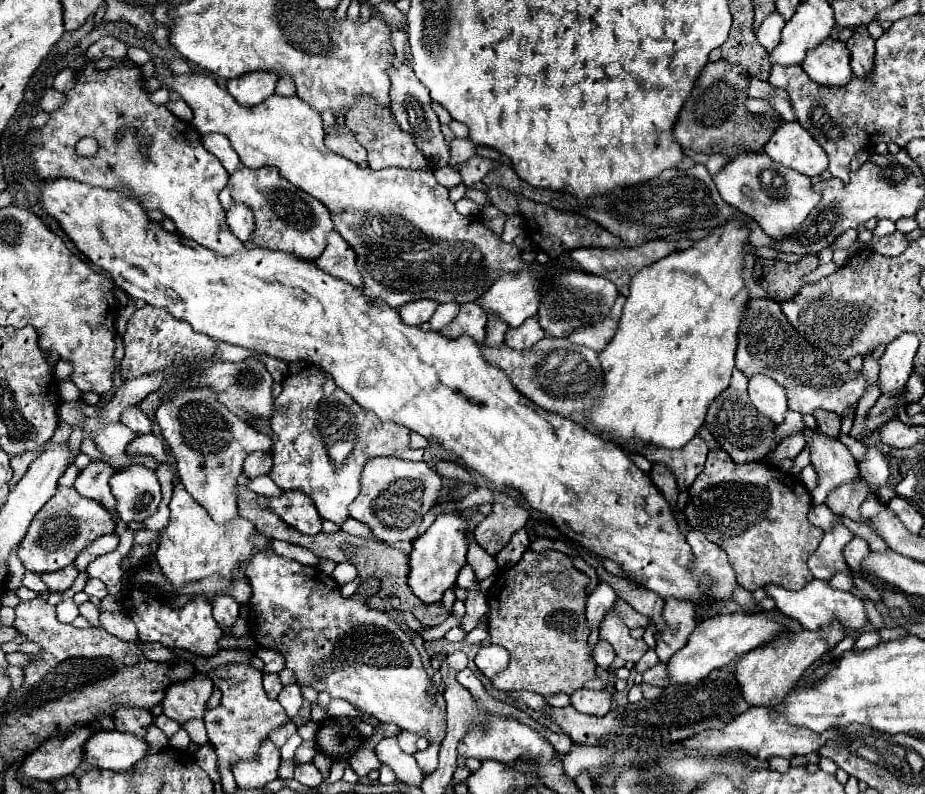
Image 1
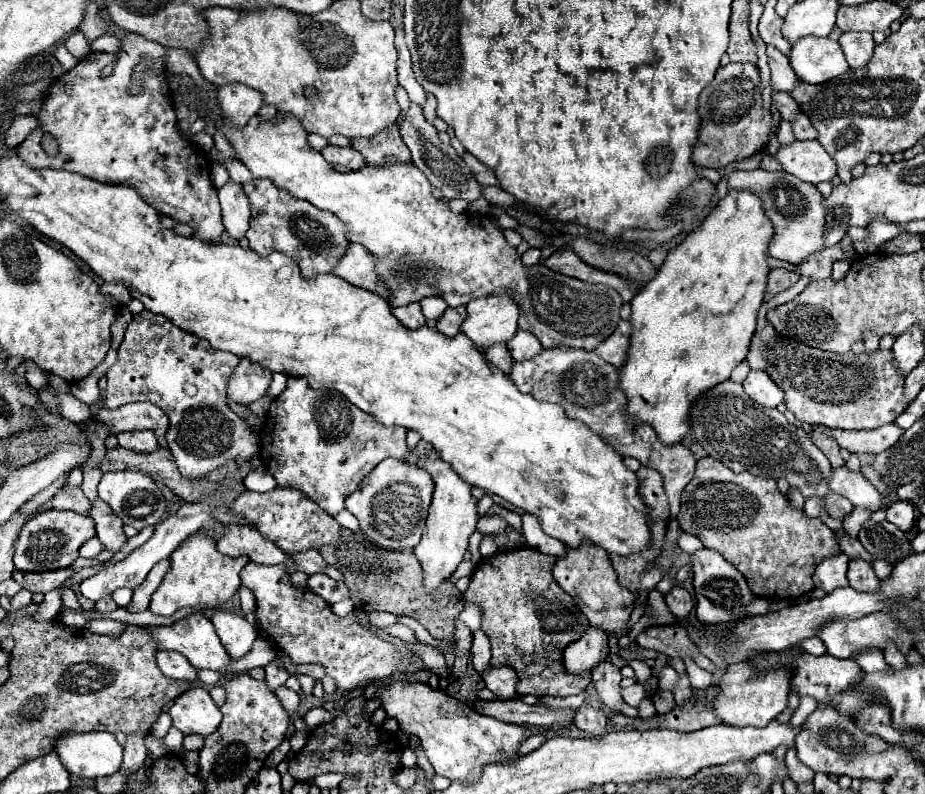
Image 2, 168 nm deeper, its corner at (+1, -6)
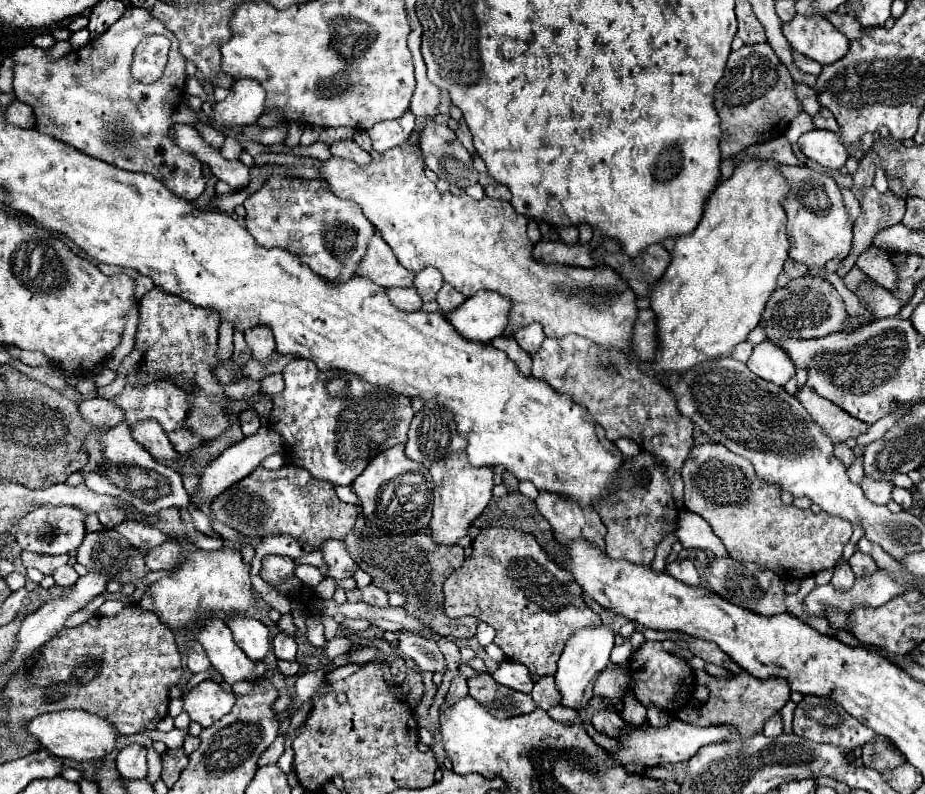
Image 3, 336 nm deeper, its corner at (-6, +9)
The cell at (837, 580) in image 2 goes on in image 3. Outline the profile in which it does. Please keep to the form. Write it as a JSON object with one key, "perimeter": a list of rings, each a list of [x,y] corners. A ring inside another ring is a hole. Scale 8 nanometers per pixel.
{"perimeter":[[[839,559],[839,561],[835,563],[835,573],[833,573],[831,583],[833,583],[837,589],[849,589],[849,587],[853,585],[853,581],[855,581],[855,575],[853,575],[853,571],[849,569],[847,561],[845,561],[845,559]]]}

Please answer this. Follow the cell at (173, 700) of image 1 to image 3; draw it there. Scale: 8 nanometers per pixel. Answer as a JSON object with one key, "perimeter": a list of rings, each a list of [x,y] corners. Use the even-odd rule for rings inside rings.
{"perimeter":[[[213,679],[201,681],[183,697],[183,709],[187,711],[191,721],[199,723],[201,727],[211,727],[215,721],[231,711],[233,703],[235,695],[225,691]]]}

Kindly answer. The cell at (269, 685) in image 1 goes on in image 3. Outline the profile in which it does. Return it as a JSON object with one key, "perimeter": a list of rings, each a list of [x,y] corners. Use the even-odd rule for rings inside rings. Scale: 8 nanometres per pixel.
{"perimeter":[[[279,633],[273,639],[273,653],[277,659],[285,659],[285,661],[295,661],[295,653],[297,653],[297,643],[293,637]]]}

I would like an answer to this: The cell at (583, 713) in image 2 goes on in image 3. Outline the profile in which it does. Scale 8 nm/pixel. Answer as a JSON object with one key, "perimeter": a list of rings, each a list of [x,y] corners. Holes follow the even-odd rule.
{"perimeter":[[[609,707],[595,711],[593,717],[591,717],[591,723],[599,733],[605,733],[609,737],[619,737],[621,729],[625,727],[625,721],[621,719],[621,715],[615,709],[609,709]]]}

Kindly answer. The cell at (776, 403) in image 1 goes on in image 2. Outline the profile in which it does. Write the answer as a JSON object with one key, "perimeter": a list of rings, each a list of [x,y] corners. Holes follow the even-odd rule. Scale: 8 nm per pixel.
{"perimeter":[[[750,370],[744,380],[744,390],[754,402],[766,408],[776,408],[784,400],[784,392],[776,384],[772,384],[772,378],[768,378],[766,372]]]}

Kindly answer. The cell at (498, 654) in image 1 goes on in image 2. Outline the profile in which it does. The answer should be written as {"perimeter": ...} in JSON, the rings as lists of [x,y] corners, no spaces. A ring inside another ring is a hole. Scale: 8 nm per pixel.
{"perimeter":[[[502,666],[502,668],[488,668],[482,674],[486,688],[492,690],[496,694],[496,698],[500,700],[512,700],[516,698],[516,684],[518,684],[518,676],[512,668]]]}

